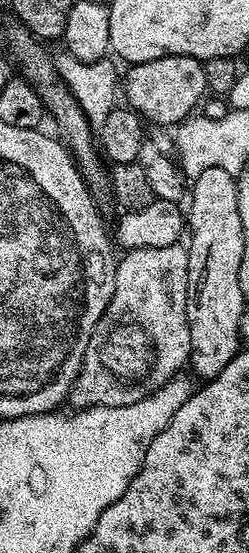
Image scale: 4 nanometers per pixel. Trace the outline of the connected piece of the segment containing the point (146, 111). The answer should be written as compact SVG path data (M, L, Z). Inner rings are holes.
M187 55L163 56L159 59L144 61L138 65L130 64L123 73L123 97L126 97L128 108L138 113L146 122L154 121L157 125L177 127L194 112L192 110L201 101L201 96L207 93L207 75L204 64L198 57Z

